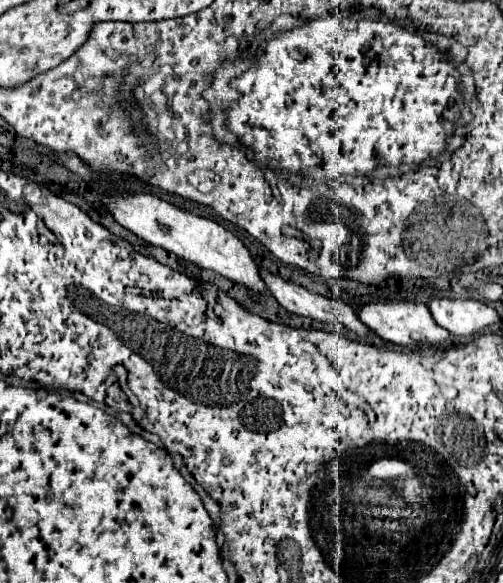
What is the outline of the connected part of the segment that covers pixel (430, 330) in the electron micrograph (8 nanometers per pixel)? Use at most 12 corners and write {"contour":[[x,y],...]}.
{"contour":[[376,301],[360,321],[394,345],[440,345],[450,333],[422,303]]}

